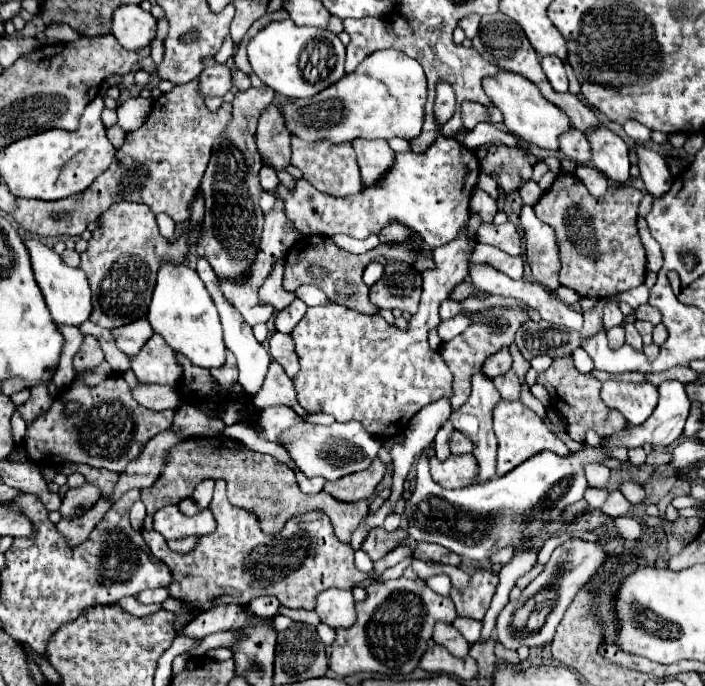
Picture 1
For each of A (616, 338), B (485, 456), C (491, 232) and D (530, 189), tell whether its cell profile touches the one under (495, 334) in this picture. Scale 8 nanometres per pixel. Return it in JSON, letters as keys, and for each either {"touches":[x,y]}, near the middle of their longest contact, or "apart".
{"A":"apart","B":{"touches":[470,389]},"C":"apart","D":"apart"}

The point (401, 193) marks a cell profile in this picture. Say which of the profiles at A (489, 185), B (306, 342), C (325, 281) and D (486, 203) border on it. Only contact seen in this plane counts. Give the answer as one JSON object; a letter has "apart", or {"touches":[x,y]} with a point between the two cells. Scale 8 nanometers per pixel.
{"A":{"touches":[477,179]},"B":{"touches":[454,237]},"C":{"touches":[314,236]},"D":{"touches":[470,199]}}

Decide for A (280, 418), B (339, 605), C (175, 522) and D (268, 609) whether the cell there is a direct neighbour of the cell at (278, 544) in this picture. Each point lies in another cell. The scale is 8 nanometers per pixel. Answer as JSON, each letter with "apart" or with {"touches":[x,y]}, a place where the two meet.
{"A":"apart","B":{"touches":[328,589]},"C":{"touches":[215,523]},"D":{"touches":[264,595]}}

